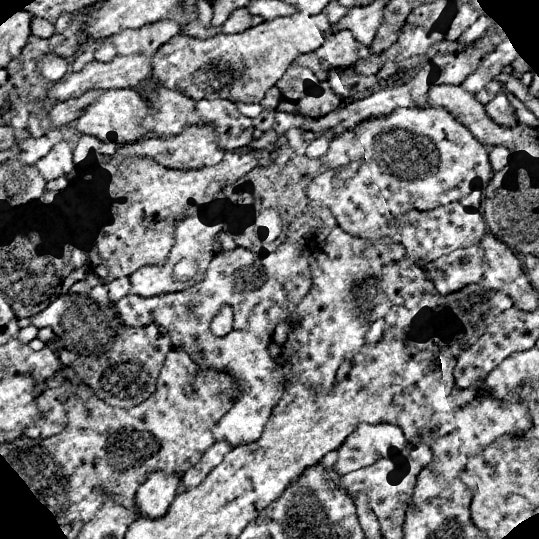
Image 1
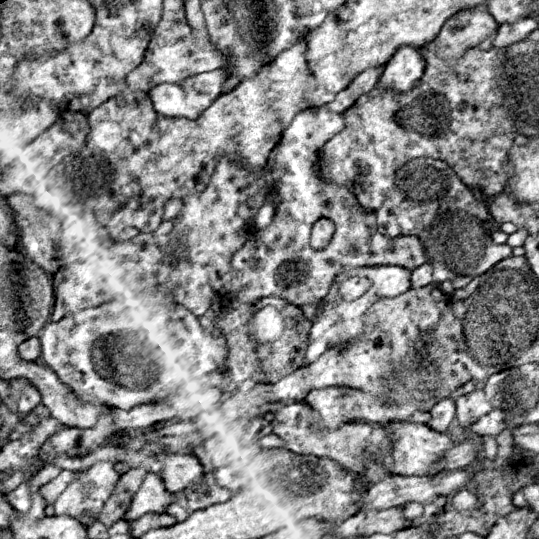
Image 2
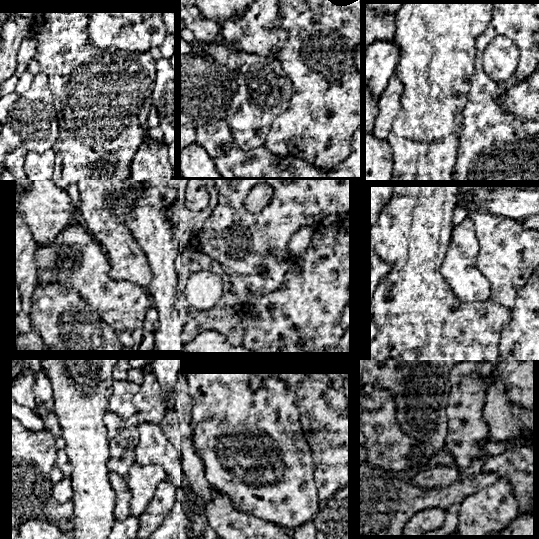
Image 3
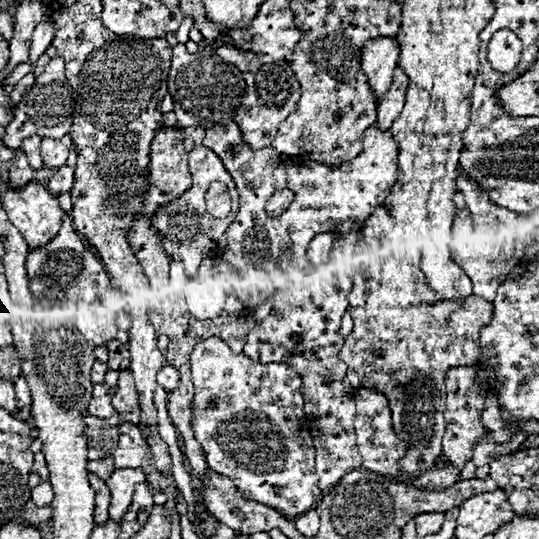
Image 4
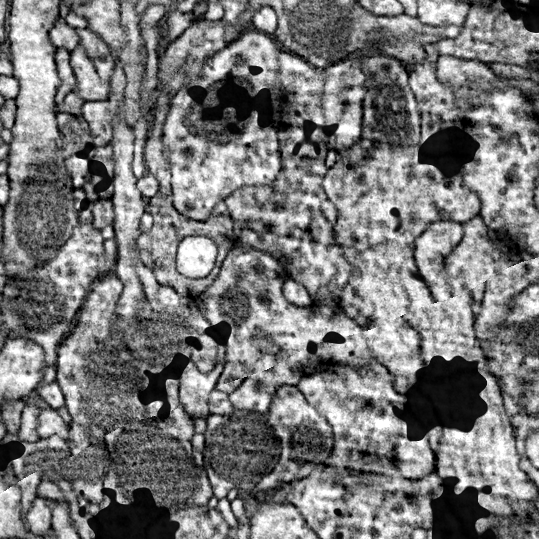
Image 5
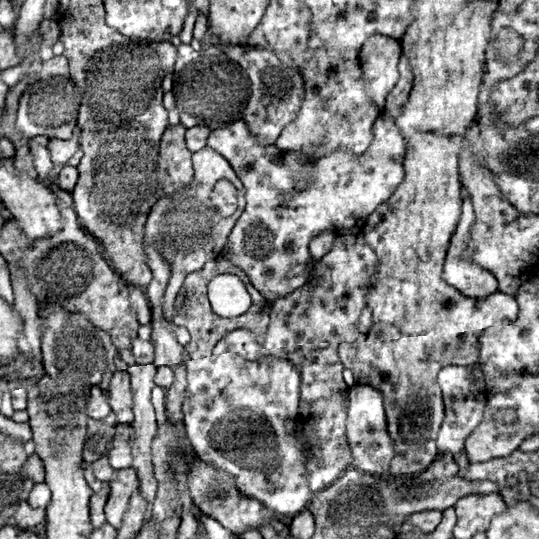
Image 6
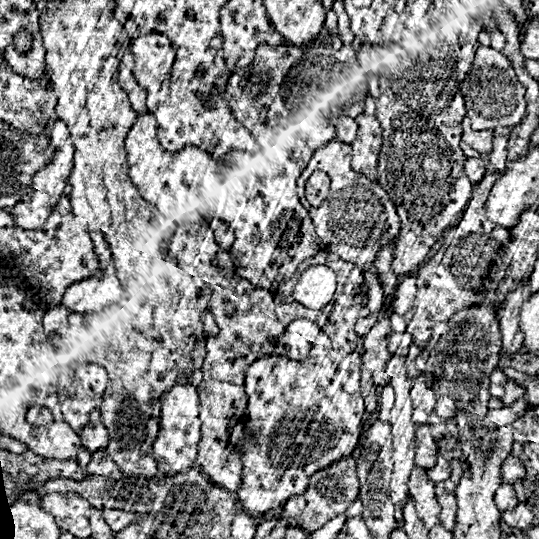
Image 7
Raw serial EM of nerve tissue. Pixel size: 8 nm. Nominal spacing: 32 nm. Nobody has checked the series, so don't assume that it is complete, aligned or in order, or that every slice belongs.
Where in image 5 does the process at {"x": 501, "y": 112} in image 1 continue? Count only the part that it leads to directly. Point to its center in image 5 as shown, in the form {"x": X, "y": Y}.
{"x": 214, "y": 9}

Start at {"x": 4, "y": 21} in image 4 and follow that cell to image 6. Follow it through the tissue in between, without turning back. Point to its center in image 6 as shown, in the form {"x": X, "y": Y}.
{"x": 1, "y": 12}

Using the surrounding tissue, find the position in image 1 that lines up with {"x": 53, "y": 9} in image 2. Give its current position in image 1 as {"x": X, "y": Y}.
{"x": 500, "y": 487}

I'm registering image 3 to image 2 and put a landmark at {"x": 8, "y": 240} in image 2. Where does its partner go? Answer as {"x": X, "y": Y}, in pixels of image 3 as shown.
{"x": 418, "y": 484}

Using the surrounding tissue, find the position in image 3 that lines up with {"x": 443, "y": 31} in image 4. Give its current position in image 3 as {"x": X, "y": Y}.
{"x": 440, "y": 37}

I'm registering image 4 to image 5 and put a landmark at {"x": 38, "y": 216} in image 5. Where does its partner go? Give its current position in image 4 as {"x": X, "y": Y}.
{"x": 55, "y": 362}

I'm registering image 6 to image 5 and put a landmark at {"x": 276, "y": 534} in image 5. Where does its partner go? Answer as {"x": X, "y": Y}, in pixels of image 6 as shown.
{"x": 233, "y": 0}

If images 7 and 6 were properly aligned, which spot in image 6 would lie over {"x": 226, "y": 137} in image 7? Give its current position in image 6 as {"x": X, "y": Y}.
{"x": 305, "y": 137}

